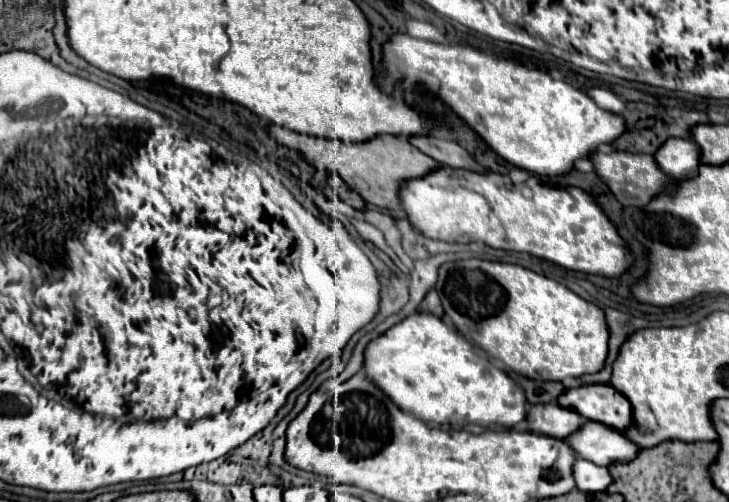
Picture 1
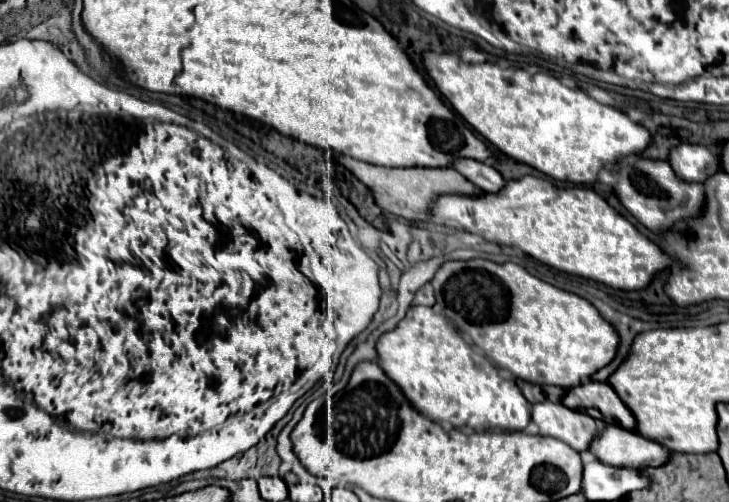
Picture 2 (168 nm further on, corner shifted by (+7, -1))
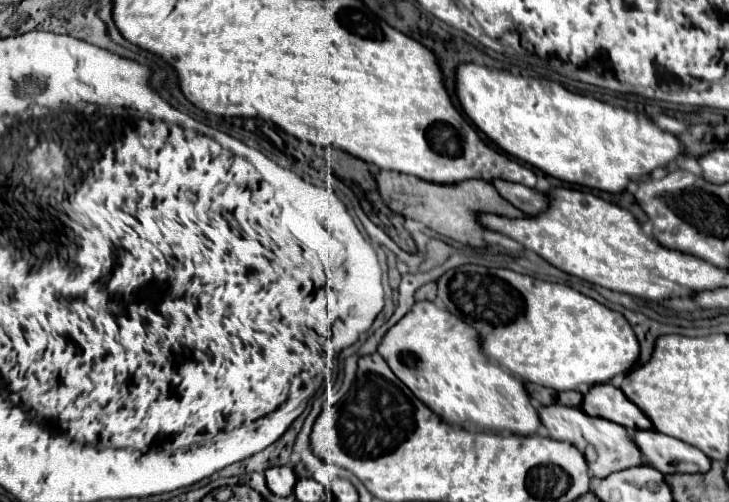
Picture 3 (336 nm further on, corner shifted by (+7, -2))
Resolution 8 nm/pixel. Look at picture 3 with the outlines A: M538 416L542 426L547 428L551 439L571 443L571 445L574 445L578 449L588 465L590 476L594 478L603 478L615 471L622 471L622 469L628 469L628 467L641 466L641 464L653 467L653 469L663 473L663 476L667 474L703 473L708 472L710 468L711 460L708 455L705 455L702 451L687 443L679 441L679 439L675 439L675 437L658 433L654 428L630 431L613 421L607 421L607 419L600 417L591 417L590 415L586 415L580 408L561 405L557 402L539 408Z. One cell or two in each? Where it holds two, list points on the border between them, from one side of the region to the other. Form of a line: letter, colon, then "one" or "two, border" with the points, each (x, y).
A: two, border (632, 431), (632, 442), (638, 450), (643, 463)

